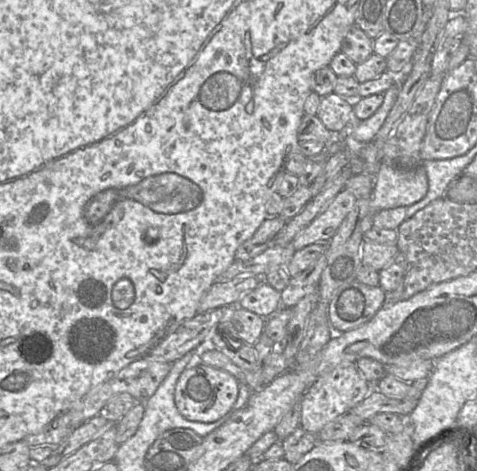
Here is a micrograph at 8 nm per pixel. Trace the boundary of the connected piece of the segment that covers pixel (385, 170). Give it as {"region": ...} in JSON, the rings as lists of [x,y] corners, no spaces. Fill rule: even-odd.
{"region":[[[380,163],[374,171],[374,188],[370,207],[361,223],[362,233],[373,227],[377,212],[396,207],[409,207],[420,201],[428,191],[428,179],[423,164],[414,169],[401,169]]]}

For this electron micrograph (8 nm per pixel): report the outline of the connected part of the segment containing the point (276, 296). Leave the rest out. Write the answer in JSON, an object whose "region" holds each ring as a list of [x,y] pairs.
{"region":[[[262,281],[255,289],[241,297],[238,306],[268,318],[281,308],[281,292]]]}

